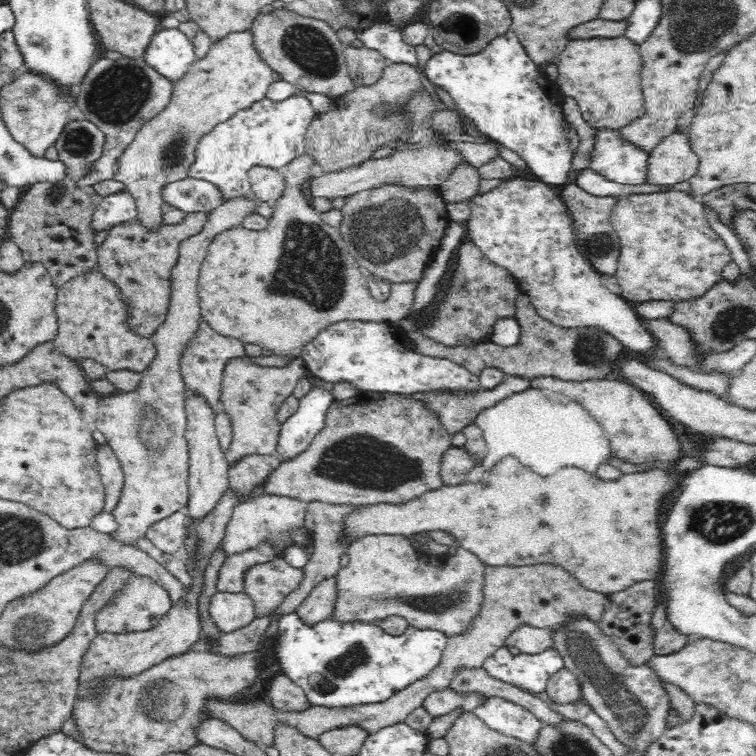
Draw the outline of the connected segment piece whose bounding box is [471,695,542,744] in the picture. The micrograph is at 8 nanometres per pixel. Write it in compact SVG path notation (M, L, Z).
M498 695L488 697L488 700L471 713L490 730L528 744L534 742L542 724L520 703Z

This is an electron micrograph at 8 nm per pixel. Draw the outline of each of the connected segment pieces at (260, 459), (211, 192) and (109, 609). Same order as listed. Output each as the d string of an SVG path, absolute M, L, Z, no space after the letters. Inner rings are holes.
M252 453L239 456L229 463L227 468L229 484L234 489L242 490L242 493L245 493L256 483L262 482L265 476L280 464L280 460L282 460L282 457L277 454Z
M188 177L185 180L174 182L166 186L165 189L165 202L190 214L200 212L208 215L213 210L216 210L216 208L220 208L226 201L226 194L224 194L224 190L218 184L194 177Z
M142 576L132 577L132 584L128 590L119 590L117 596L113 597L97 613L95 619L95 628L100 633L127 634L136 633L152 628L158 624L158 620L164 618L163 614L170 610L172 598L170 590L164 590L164 587L149 578Z

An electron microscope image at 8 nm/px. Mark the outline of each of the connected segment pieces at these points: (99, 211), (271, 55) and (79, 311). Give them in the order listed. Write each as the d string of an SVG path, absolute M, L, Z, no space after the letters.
M119 192L101 197L94 206L87 229L89 234L98 234L112 230L120 223L133 222L136 217L136 204L128 192Z
M274 9L270 14L260 14L252 26L254 29L254 43L260 51L262 59L283 77L283 81L298 88L300 92L320 94L334 99L343 94L352 92L358 85L351 79L346 61L345 45L338 38L338 33L332 30L325 22L312 18L304 18L287 10Z
M98 263L70 277L57 287L59 330L53 340L62 356L77 363L93 360L110 371L131 370L143 373L158 354L153 335L143 335L133 328L133 302Z

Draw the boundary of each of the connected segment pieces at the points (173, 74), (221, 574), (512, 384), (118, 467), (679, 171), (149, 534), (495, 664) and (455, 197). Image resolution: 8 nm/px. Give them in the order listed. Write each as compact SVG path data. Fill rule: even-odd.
M159 28L152 37L145 58L173 82L182 78L197 60L191 38L179 28Z
M266 546L227 558L217 570L216 580L213 584L215 592L245 594L246 573L256 566L265 565L273 558L273 553Z
M505 373L502 380L491 389L470 389L464 387L444 387L436 390L427 390L424 392L411 392L412 394L404 394L404 399L419 405L421 410L425 410L431 418L437 422L437 426L445 432L446 435L460 434L466 426L474 424L480 409L488 409L494 404L524 392L524 390L532 387L532 379L520 376L514 373Z
M108 444L99 447L97 467L106 491L105 510L112 513L118 506L118 502L122 500L126 473L122 467L122 461L118 459L114 449Z
M678 128L668 134L651 151L650 158L650 178L653 179L653 186L656 189L664 189L664 184L678 184L684 181L690 181L700 168L700 158L691 146L691 137L689 131L681 132Z
M178 510L153 522L143 534L164 554L174 554L183 545L185 511Z
M502 646L489 656L482 672L534 694L547 692L550 678L564 668L563 658L553 646L538 654L518 655L512 655L507 647Z
M462 159L446 175L440 192L447 203L470 201L481 194L483 181L480 169Z

